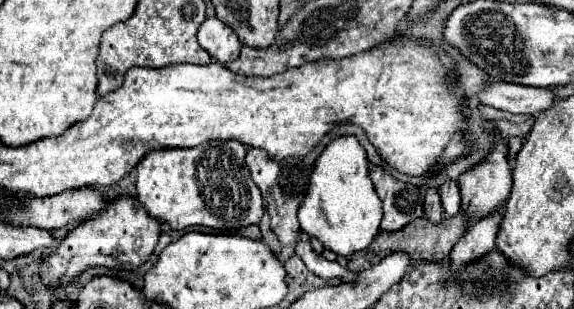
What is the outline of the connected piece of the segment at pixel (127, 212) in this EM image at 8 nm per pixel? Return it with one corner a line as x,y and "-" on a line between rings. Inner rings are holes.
118,198
108,204
108,208
88,222
76,226
66,234
66,238
42,260
40,278
44,286
56,288
56,284
72,284
76,276
86,272
90,266
118,268
122,264
140,266
152,254
160,238
160,222
150,218
144,206
134,198

